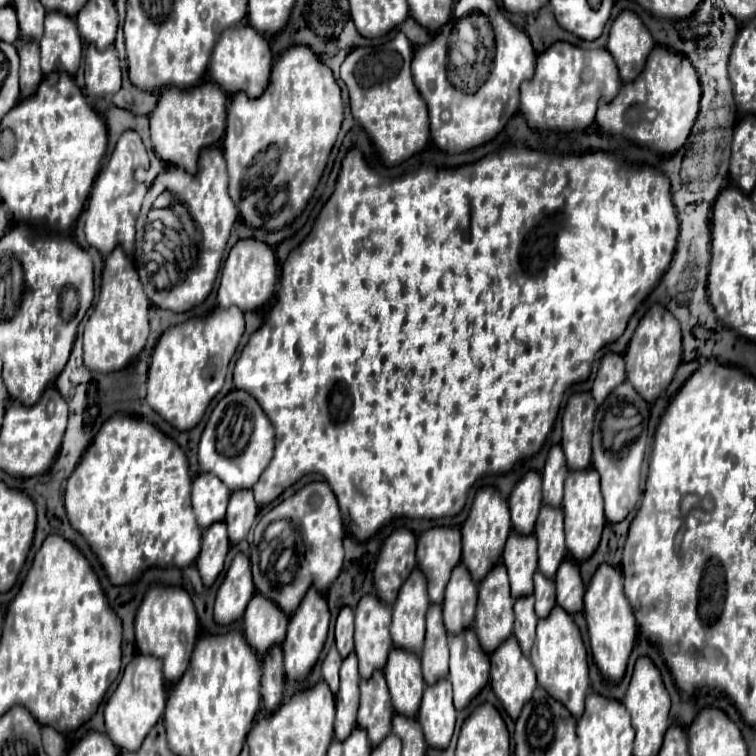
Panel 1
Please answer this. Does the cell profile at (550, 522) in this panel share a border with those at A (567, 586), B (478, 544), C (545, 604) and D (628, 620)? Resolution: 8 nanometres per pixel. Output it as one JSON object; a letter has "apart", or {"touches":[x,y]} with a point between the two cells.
{"A":{"touches":[559,566]},"B":"apart","C":{"touches":[545,575]},"D":"apart"}

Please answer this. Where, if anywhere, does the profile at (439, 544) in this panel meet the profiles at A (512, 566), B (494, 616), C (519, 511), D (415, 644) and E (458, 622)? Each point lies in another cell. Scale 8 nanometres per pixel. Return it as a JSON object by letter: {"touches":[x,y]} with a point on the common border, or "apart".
{"A":"apart","B":"apart","C":"apart","D":{"touches":[426,583]},"E":{"touches":[447,581]}}

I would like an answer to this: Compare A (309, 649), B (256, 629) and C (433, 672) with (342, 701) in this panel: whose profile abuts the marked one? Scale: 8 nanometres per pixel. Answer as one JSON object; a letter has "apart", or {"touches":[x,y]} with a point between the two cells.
{"A":"apart","B":"apart","C":"apart"}

